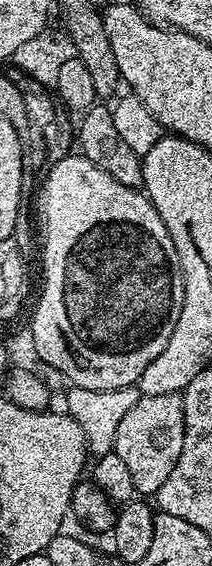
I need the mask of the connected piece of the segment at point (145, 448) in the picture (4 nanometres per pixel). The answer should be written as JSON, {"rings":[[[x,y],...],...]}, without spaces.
{"rings":[[[180,392],[142,395],[139,403],[127,411],[127,416],[119,422],[113,452],[123,459],[127,471],[131,471],[133,488],[138,494],[156,495],[159,487],[167,483],[167,475],[175,471],[179,451],[183,451],[184,434],[185,402]]]}

